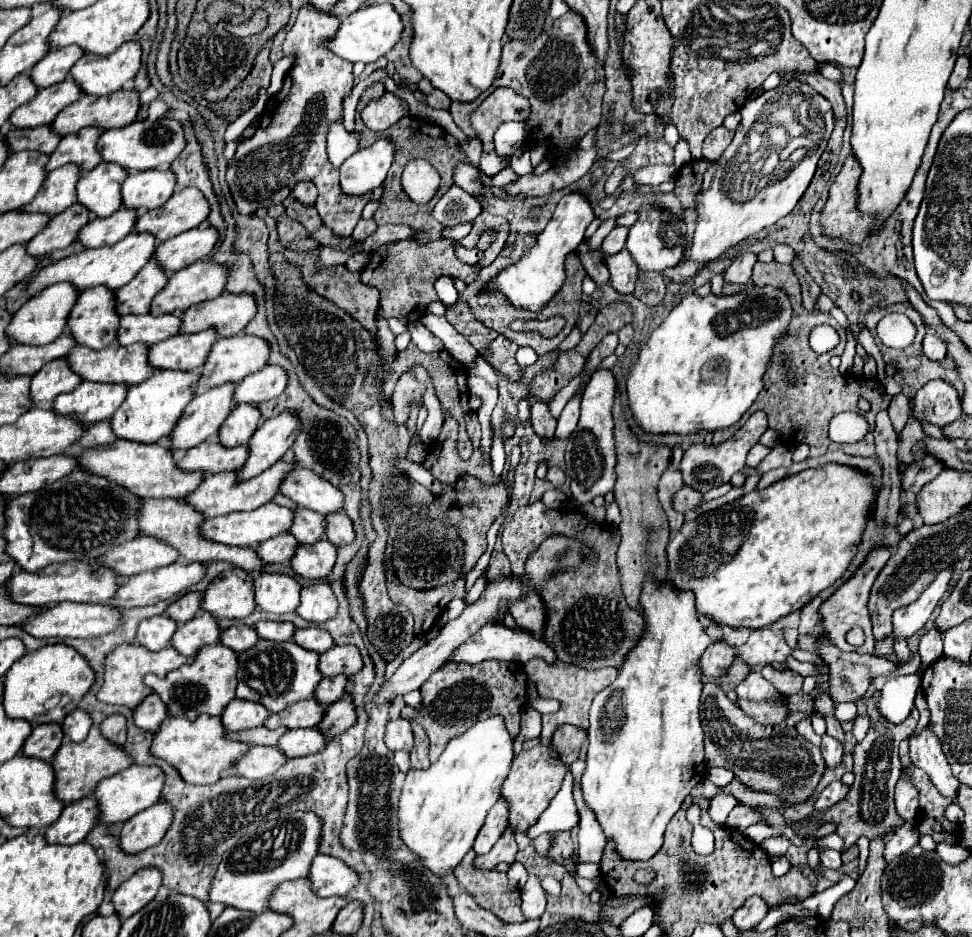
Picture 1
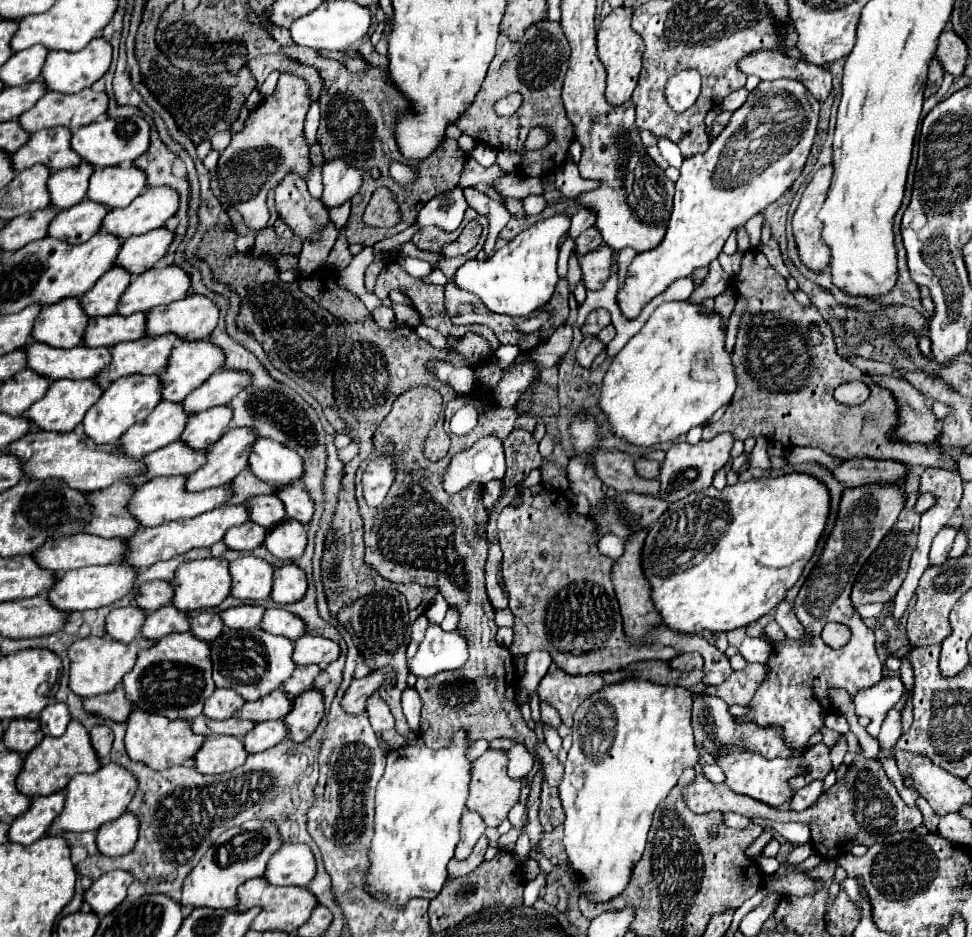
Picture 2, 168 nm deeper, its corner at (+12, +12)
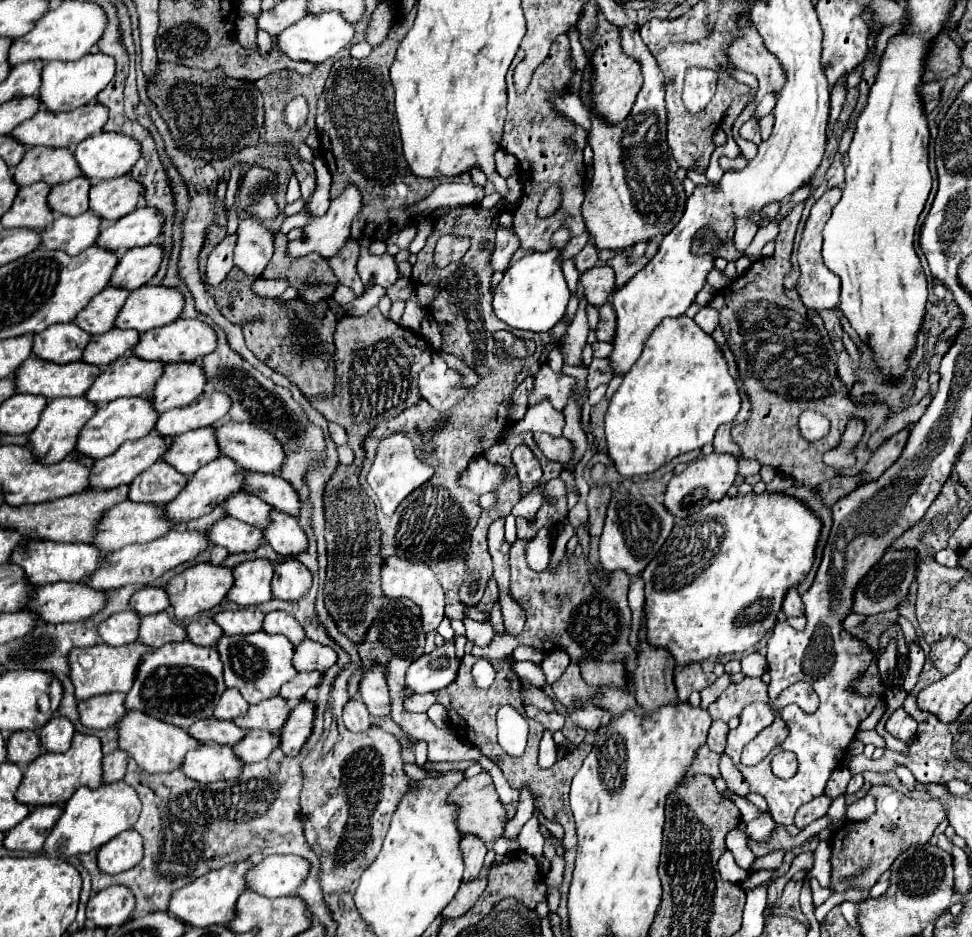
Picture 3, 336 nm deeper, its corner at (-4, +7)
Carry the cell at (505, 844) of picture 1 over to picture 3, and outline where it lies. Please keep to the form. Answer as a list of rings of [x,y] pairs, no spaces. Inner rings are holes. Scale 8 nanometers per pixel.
[[[484,865],[482,871],[480,871],[480,875],[478,875],[476,879],[466,881],[466,883],[460,885],[456,897],[448,903],[448,907],[446,907],[444,913],[442,913],[446,919],[460,917],[460,915],[464,915],[464,913],[474,905],[474,901],[476,901],[476,899],[480,897],[480,893],[486,889],[486,875],[488,875],[488,871],[490,871],[490,865]]]

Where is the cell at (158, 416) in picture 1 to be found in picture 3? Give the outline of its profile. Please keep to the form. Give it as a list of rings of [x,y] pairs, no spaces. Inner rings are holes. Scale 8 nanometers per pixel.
[[[142,397],[114,399],[106,405],[100,405],[96,415],[84,425],[84,429],[80,431],[78,443],[76,443],[76,451],[84,453],[88,457],[94,457],[94,459],[104,459],[108,455],[112,455],[124,441],[140,439],[140,437],[148,435],[154,429],[156,421],[158,421],[158,411],[154,409],[150,397],[148,399],[142,399]]]

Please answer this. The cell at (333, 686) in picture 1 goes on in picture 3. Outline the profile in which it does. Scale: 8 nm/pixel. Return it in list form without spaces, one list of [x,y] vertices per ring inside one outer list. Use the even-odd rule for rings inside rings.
[[[310,671],[310,673],[298,673],[298,677],[294,677],[292,681],[288,681],[288,685],[282,685],[280,689],[280,697],[284,699],[304,699],[306,691],[310,687],[316,687],[322,679],[320,671]]]

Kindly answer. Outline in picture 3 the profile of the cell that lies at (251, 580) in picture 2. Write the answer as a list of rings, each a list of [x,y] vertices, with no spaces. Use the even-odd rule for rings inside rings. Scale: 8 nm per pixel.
[[[268,559],[244,561],[234,567],[234,587],[228,593],[230,601],[270,601],[274,565]]]

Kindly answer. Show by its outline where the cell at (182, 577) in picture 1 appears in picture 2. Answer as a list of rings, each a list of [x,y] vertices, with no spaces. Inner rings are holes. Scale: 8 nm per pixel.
[[[108,564],[108,566],[88,566],[88,568],[78,568],[72,572],[62,572],[58,574],[56,582],[52,588],[46,592],[48,602],[58,608],[60,612],[84,612],[84,610],[94,610],[108,606],[116,600],[120,600],[126,592],[132,590],[134,580],[136,580],[136,568],[128,564]]]

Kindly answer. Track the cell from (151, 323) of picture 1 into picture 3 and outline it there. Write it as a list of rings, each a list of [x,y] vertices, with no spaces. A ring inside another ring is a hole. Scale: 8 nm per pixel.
[[[110,329],[108,333],[94,335],[84,351],[82,359],[92,361],[92,365],[108,365],[122,357],[126,351],[132,351],[140,341],[140,333],[134,329]]]

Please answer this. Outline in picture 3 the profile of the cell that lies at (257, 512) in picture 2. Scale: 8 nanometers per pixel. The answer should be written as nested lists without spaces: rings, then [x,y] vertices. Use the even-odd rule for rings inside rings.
[[[244,491],[228,497],[226,509],[228,509],[230,517],[236,517],[236,519],[240,519],[248,525],[260,527],[260,529],[264,529],[272,523],[270,515],[276,511],[270,503],[262,501],[260,497],[254,497],[252,493],[244,493]]]

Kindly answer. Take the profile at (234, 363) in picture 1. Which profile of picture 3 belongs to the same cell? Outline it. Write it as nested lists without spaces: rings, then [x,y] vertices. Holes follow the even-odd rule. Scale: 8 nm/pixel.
[[[168,363],[152,393],[156,411],[164,413],[188,405],[204,393],[206,383],[208,377],[200,363]]]

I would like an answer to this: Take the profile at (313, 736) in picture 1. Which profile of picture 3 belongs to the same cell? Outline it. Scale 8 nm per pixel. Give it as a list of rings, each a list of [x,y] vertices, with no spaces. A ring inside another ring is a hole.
[[[254,729],[244,737],[244,741],[236,743],[232,749],[236,749],[236,755],[244,763],[256,763],[256,761],[266,759],[278,747],[280,747],[280,735],[278,733]]]

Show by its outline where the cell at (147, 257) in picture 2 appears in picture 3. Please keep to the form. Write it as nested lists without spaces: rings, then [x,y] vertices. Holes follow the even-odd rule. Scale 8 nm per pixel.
[[[158,243],[136,247],[126,251],[120,257],[120,263],[112,275],[110,285],[124,287],[124,289],[138,289],[148,283],[160,269],[164,257],[164,249]]]

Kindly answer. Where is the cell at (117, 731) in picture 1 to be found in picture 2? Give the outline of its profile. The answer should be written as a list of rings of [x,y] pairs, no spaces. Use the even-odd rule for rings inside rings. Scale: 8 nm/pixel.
[[[96,726],[92,732],[90,732],[90,740],[92,740],[92,746],[98,754],[100,760],[106,760],[106,756],[110,754],[110,748],[112,748],[112,742],[114,742],[114,734],[108,726]]]

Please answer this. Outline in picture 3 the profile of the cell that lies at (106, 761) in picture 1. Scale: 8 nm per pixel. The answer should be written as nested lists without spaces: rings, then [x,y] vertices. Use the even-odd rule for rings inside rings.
[[[76,733],[72,747],[64,753],[42,753],[24,773],[24,781],[16,791],[16,799],[28,807],[36,805],[64,805],[80,785],[96,789],[102,785],[102,747],[96,735]]]

